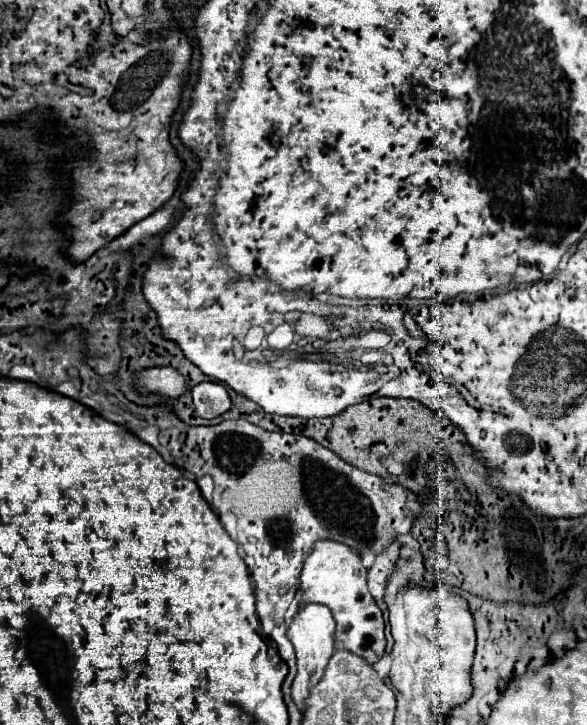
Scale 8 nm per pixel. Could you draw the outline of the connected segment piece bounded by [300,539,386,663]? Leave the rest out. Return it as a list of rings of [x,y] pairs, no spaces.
[[[320,539],[320,543],[314,543],[302,567],[300,589],[304,591],[302,603],[324,603],[332,609],[332,615],[338,623],[336,649],[348,649],[364,657],[368,663],[376,663],[384,655],[384,617],[368,591],[366,567],[356,551],[344,547],[344,543],[336,543],[334,539]]]

